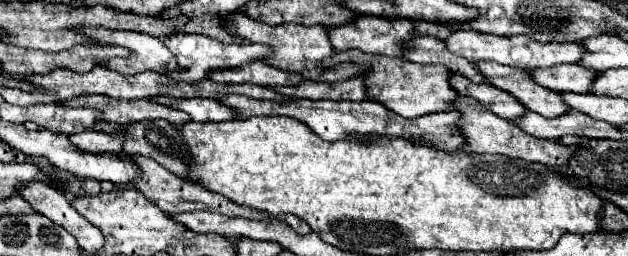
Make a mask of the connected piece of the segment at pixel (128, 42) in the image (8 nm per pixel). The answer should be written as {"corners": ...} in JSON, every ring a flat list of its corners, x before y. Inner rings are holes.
{"corners":[[86,30,88,36,104,42,104,44,116,44,126,46,132,50,130,58,112,58,104,66,110,70,116,70,120,74,140,74,146,70,154,70,160,74,178,72,178,64,174,54,166,48,166,44,150,34,140,32,126,32,126,30]]}

